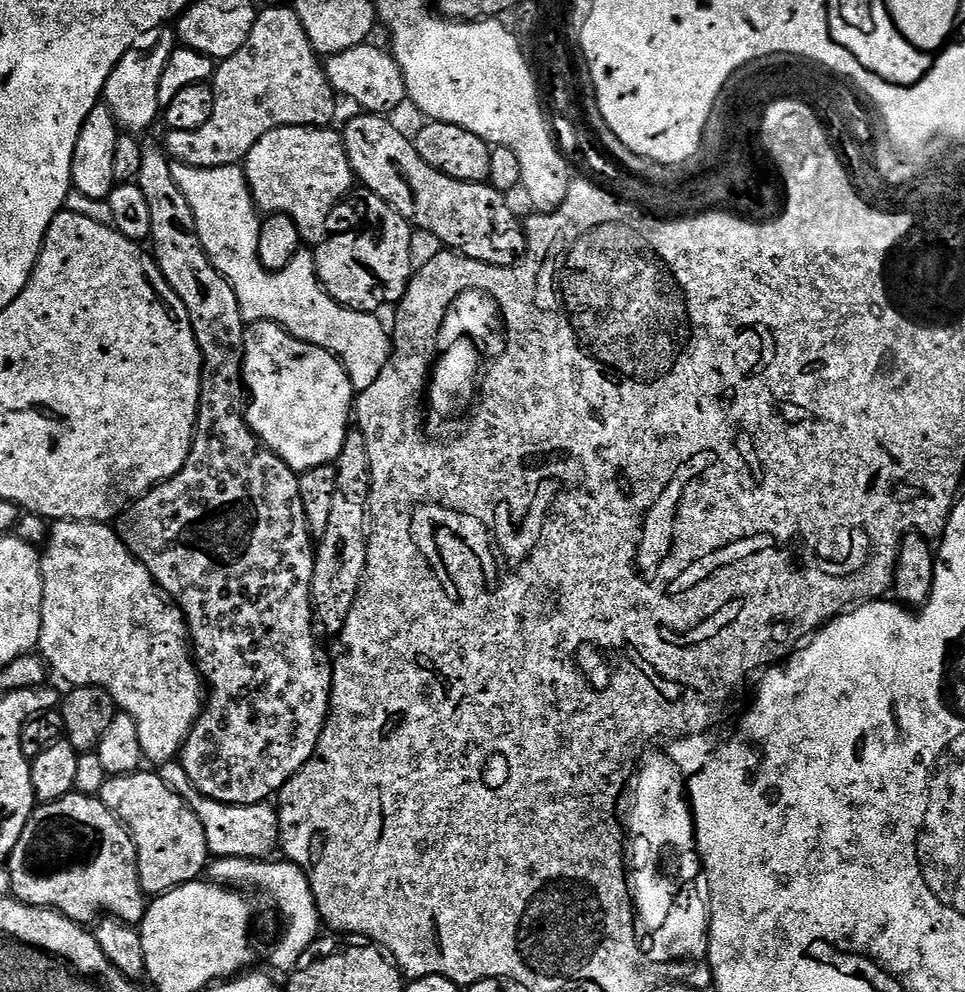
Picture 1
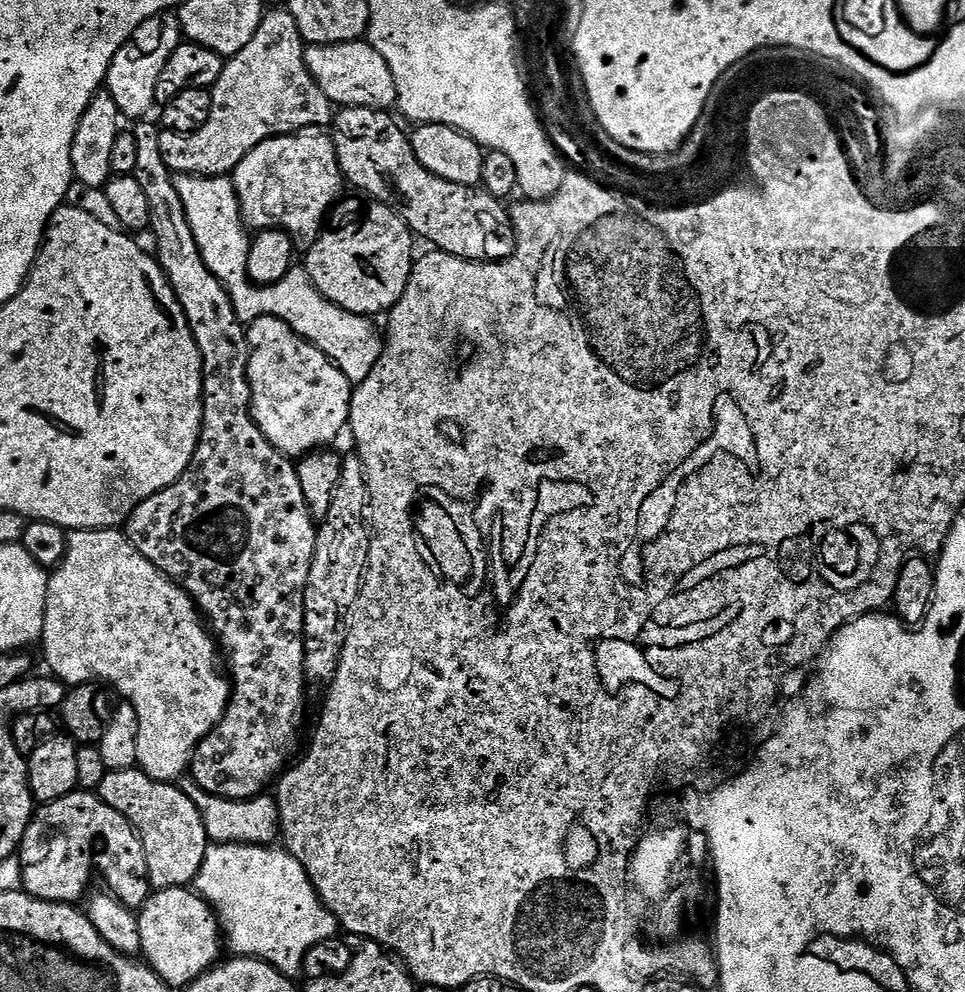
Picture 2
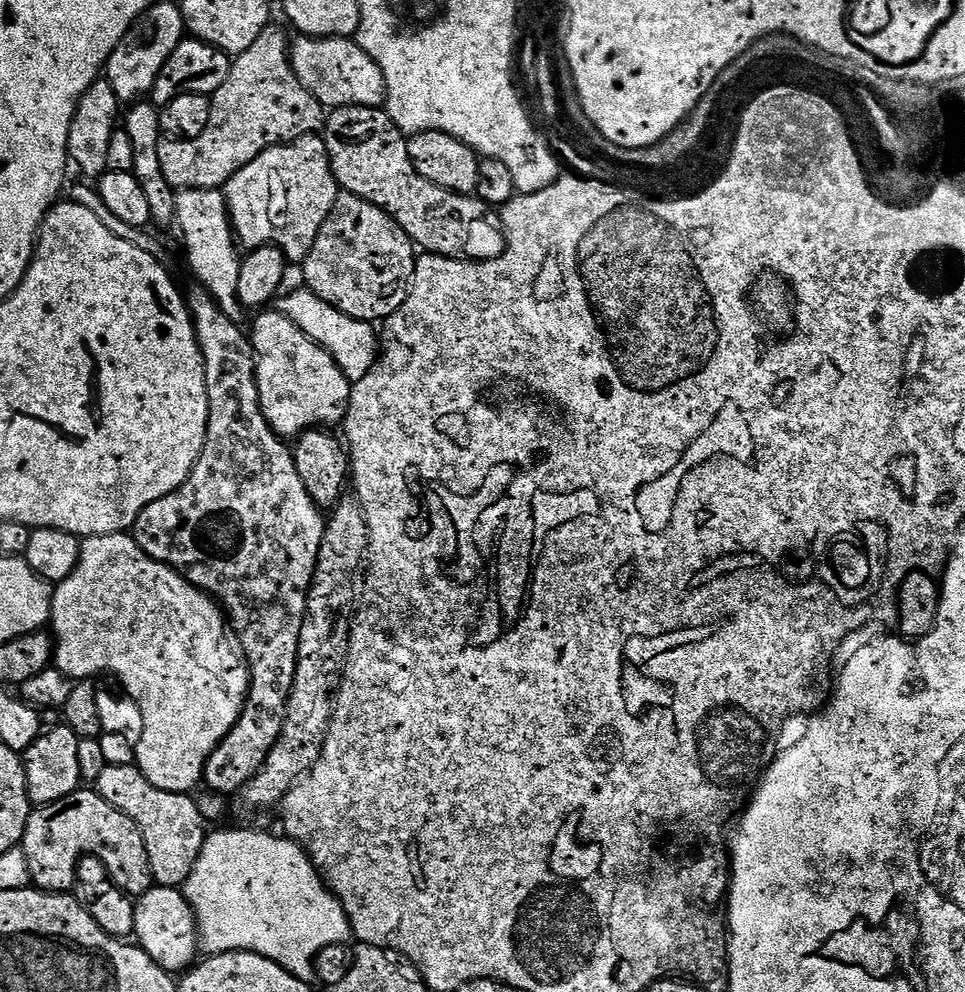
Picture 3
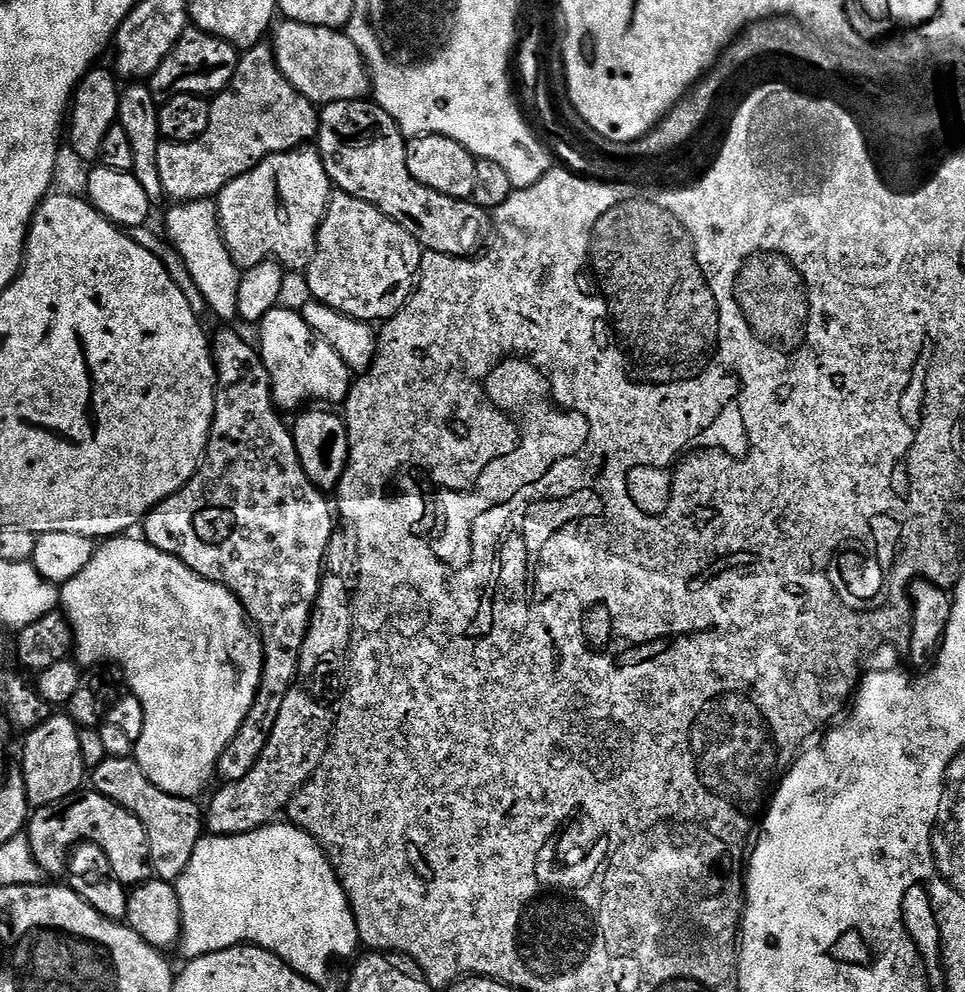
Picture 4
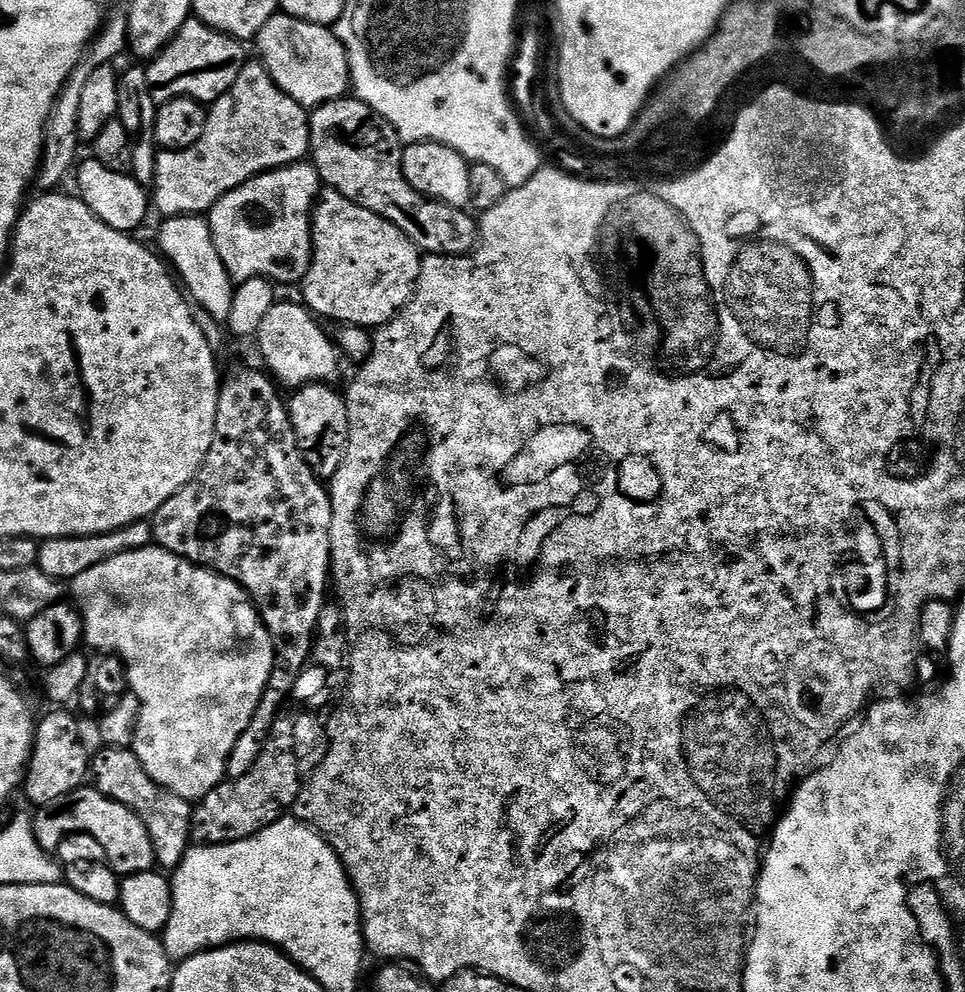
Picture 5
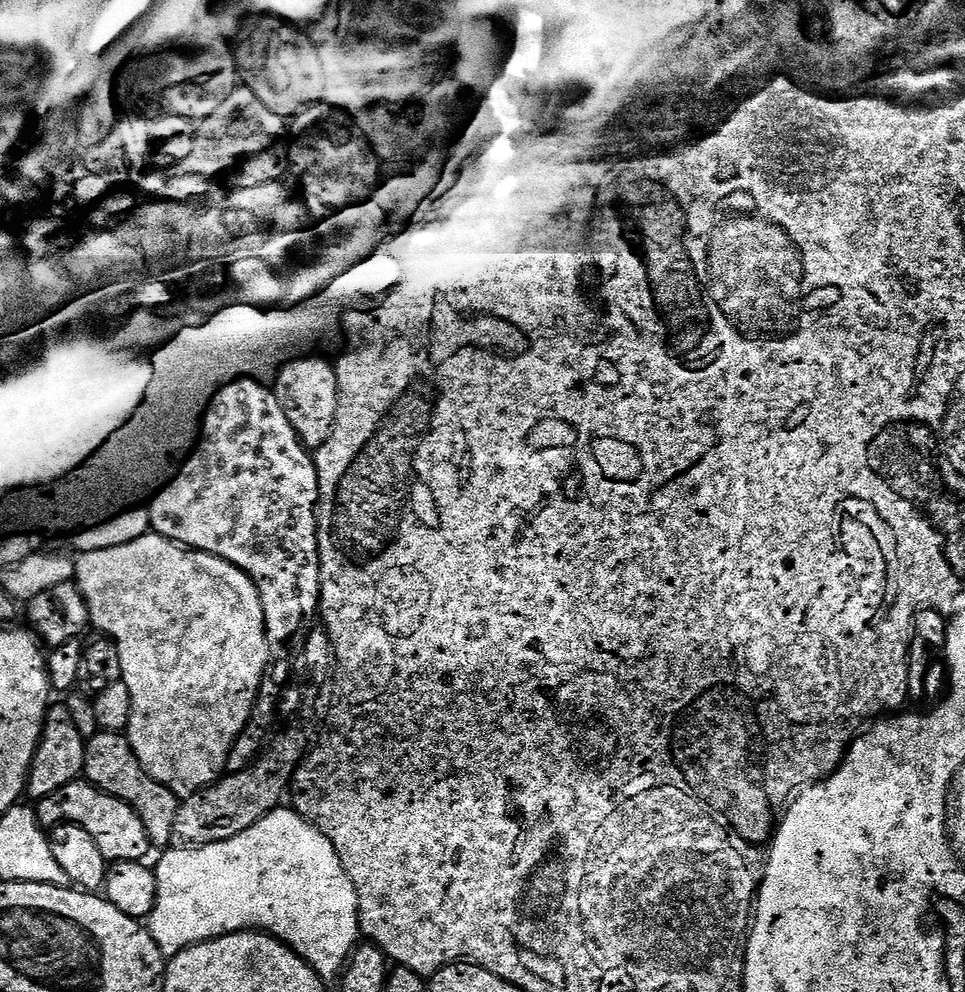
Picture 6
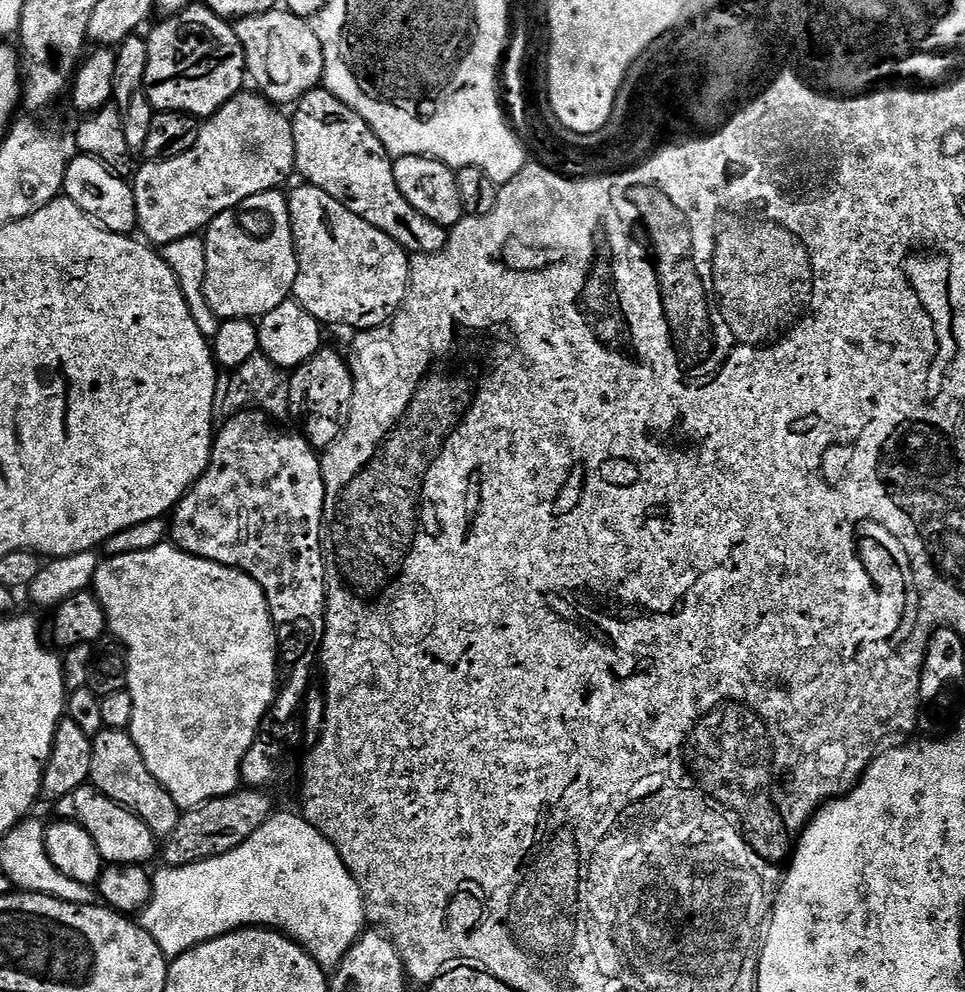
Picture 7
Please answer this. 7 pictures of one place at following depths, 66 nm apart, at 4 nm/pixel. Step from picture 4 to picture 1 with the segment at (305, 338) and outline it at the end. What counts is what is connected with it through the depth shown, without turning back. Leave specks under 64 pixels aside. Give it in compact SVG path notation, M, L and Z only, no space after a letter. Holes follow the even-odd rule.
M258 320L244 329L244 386L248 399L248 424L265 448L282 458L282 462L286 462L297 474L318 466L335 465L350 431L348 420L350 424L354 416L352 383L337 356L294 338L274 322Z

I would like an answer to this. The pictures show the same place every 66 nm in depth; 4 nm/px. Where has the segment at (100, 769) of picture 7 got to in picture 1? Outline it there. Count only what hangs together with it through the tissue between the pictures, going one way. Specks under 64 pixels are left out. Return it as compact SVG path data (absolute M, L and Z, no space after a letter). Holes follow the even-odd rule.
M144 771L129 772L127 776L109 775L98 799L132 835L142 890L145 894L163 894L191 880L201 879L209 867L210 855L198 815L159 774Z

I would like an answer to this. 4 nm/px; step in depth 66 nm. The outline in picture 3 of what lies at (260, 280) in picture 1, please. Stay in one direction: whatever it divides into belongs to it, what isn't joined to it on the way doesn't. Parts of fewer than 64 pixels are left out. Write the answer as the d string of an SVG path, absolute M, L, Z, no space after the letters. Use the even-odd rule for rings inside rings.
M185 188L176 197L176 217L184 242L188 246L190 264L199 283L207 288L217 301L225 302L237 295L240 278L241 253L236 253L238 241L228 216L228 197L215 188ZM307 290L292 292L284 301L282 300L278 304L279 312L290 318L290 322L301 328L315 344L322 345L338 362L349 382L361 380L366 378L366 374L370 374L370 370L376 365L376 357L380 354L382 344L378 339L377 329L375 332L372 329L375 327L369 321L350 318Z

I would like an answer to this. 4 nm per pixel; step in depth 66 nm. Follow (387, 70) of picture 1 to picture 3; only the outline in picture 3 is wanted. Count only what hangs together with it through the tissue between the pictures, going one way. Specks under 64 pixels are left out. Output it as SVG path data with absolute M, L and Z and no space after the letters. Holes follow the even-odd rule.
M295 37L289 49L292 69L299 80L327 109L362 105L383 107L387 101L385 75L361 45L351 37Z

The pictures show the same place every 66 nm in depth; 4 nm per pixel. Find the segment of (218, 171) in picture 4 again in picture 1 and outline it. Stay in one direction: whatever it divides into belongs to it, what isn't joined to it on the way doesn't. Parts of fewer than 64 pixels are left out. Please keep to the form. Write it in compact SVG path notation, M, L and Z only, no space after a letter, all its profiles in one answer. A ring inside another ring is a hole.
M288 6L288 8L261 7L256 13L256 21L250 30L250 38L246 38L246 46L242 46L242 50L238 50L238 54L234 54L230 58L226 58L217 63L216 75L212 77L210 83L214 90L214 114L210 114L210 122L206 122L206 126L202 126L193 132L183 133L181 140L184 141L180 144L181 152L180 156L178 156L179 163L189 164L195 168L213 168L214 166L240 164L248 157L250 150L254 150L254 146L260 139L266 134L270 134L270 130L289 128L290 126L298 126L299 128L327 128L333 123L332 119L336 116L337 92L332 88L331 82L328 81L325 65L322 63L321 57L313 50L310 38L298 18L295 7L292 6Z

